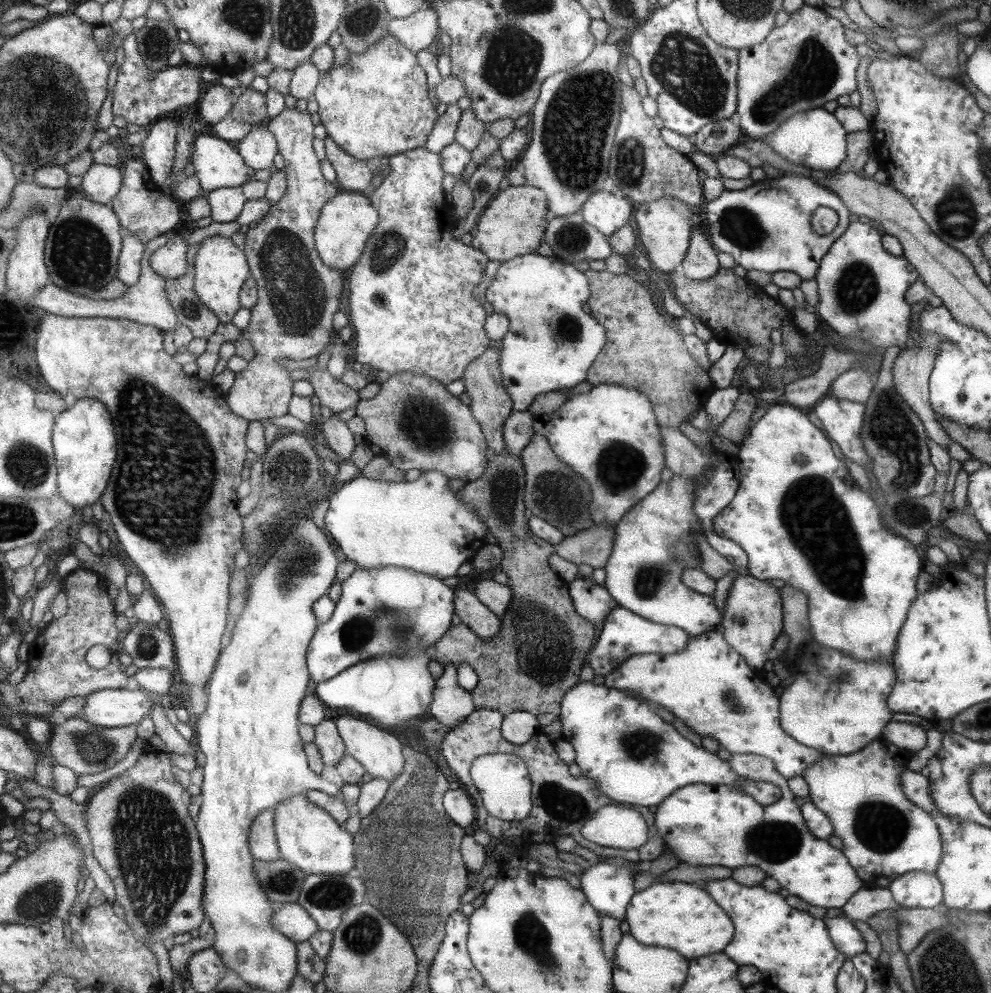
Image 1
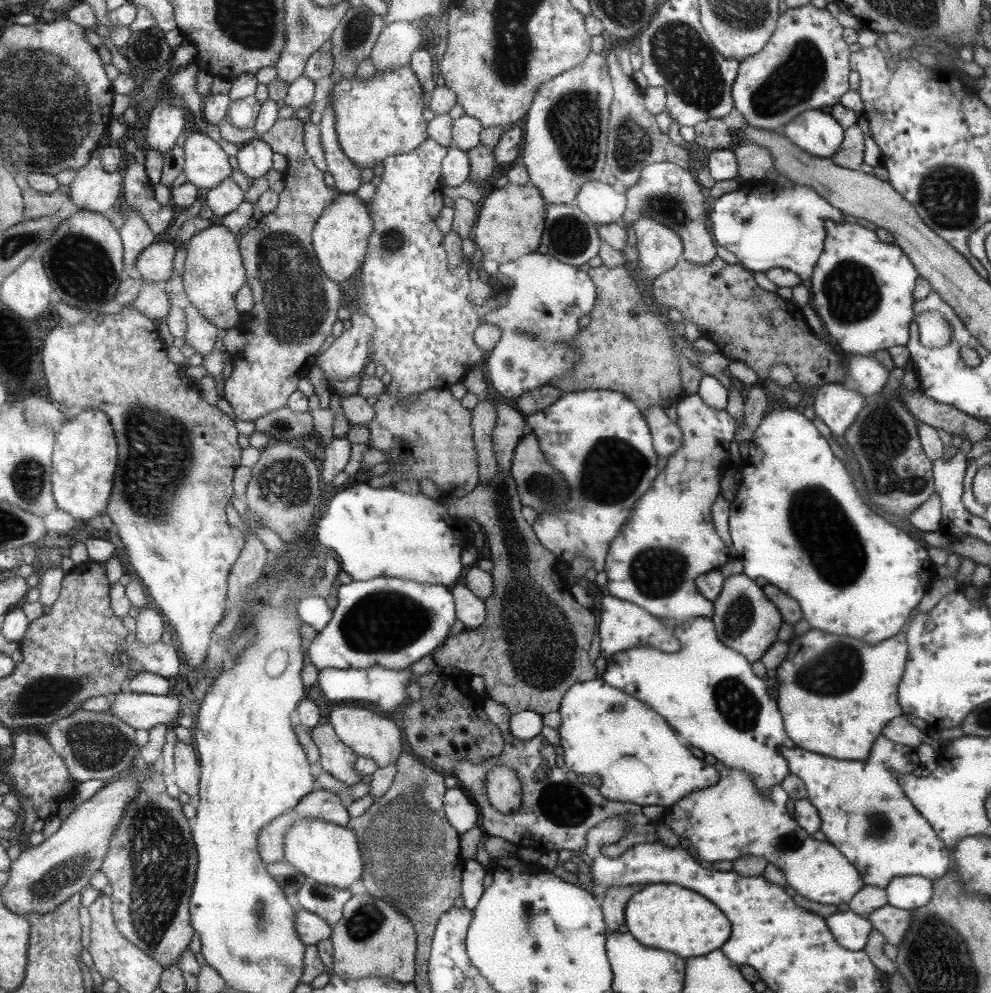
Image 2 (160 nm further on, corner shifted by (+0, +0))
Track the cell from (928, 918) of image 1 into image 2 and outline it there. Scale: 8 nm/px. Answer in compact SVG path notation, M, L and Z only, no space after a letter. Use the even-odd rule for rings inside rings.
M891 905L881 906L866 916L873 928L893 946L900 943L911 917L909 910L901 910Z

